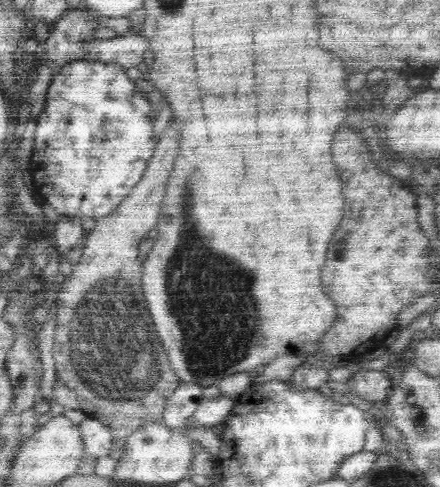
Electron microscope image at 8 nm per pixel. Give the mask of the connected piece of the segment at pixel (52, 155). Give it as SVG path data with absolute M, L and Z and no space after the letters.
M88 59L72 61L53 76L46 107L35 125L30 171L33 195L40 204L54 207L61 215L97 219L110 215L140 181L154 151L152 107L146 96L116 63Z

